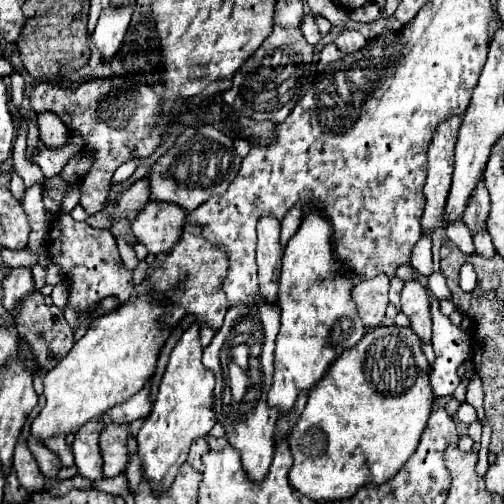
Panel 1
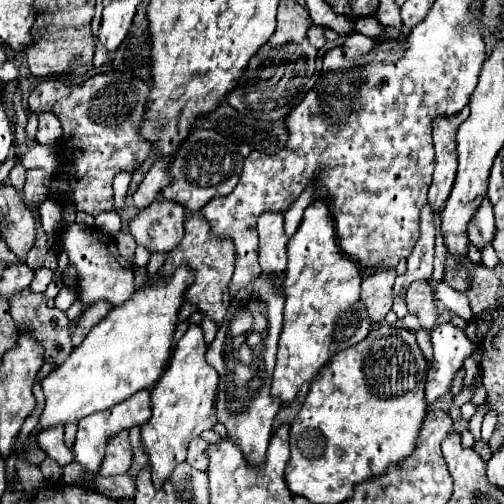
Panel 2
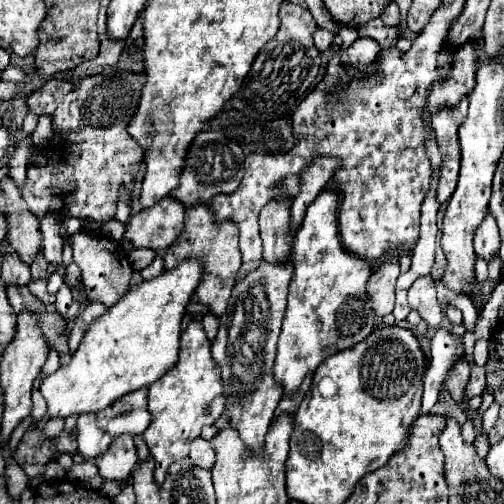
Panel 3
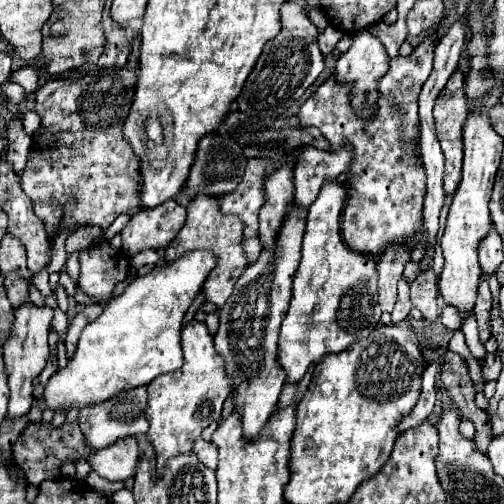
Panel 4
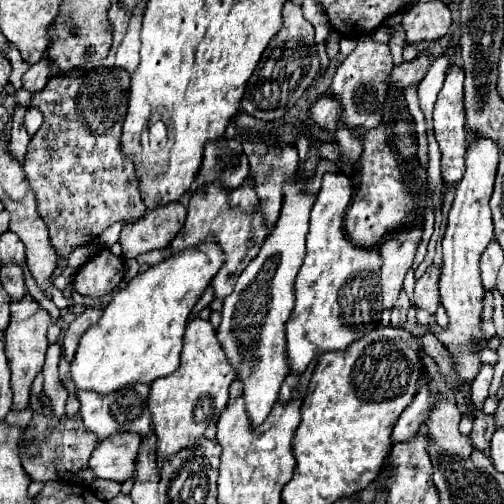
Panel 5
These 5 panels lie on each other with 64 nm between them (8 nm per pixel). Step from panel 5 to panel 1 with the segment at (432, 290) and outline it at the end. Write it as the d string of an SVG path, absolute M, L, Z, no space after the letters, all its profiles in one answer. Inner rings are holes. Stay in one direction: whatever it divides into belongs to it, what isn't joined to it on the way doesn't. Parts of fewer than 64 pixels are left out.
M406 282L400 294L400 308L410 318L410 328L420 336L422 342L432 340L432 320L430 320L430 292L420 282Z

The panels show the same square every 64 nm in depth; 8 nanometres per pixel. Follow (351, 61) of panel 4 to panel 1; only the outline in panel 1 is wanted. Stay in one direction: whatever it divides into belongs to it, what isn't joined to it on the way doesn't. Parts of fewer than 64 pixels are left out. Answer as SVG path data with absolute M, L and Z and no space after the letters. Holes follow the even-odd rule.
M340 30L334 36L334 44L342 50L342 52L356 52L360 48L366 46L366 38L358 32L358 30Z

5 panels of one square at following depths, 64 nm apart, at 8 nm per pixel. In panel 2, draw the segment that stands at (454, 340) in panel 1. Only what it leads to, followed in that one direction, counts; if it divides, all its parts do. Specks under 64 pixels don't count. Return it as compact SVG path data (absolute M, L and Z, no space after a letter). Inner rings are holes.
M450 322L438 324L430 332L430 338L434 360L426 378L428 404L450 392L456 372L462 368L462 362L474 352L474 342L464 334L464 330L456 328Z

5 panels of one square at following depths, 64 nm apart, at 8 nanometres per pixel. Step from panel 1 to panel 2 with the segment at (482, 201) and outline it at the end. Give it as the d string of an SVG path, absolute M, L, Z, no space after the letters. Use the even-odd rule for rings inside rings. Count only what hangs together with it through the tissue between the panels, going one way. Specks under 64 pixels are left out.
M484 196L484 202L480 204L476 216L472 216L470 224L468 224L468 236L470 242L476 248L482 248L482 244L492 242L492 232L494 232L494 214L492 214L492 204L490 200Z

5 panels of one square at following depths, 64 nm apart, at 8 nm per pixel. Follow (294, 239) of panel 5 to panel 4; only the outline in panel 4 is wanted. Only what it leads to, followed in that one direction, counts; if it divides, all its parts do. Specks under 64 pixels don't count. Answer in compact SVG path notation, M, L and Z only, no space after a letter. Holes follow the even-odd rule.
M292 208L284 220L284 228L280 228L276 248L262 250L258 262L244 270L234 284L232 296L220 310L220 328L214 336L214 348L226 364L226 376L232 380L234 412L240 414L244 438L248 440L256 440L264 430L286 382L286 374L276 360L278 332L290 304L290 288L300 262L304 224L306 212L296 212L296 208Z

